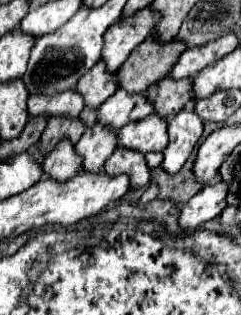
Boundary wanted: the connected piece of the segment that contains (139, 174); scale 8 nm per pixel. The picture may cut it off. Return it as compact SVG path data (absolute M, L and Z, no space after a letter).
M116 148L114 154L108 158L104 172L108 176L120 176L126 174L130 178L130 190L140 190L150 182L150 170L146 166L146 160L142 154L136 154L132 150L120 150Z

